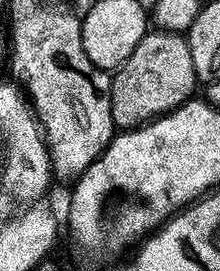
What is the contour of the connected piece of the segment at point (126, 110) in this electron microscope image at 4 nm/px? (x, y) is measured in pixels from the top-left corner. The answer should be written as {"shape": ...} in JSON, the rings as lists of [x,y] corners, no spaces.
{"shape":[[[159,28],[149,29],[138,40],[134,52],[111,75],[110,112],[117,131],[135,130],[168,114],[197,93],[198,79],[190,60],[190,48],[184,34],[170,34]]]}

